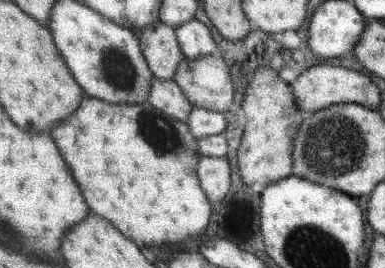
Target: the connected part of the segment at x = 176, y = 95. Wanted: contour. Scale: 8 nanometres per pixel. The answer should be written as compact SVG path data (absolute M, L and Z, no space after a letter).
M152 78L146 104L150 104L164 115L172 116L174 119L185 123L193 105L184 97L178 85L172 80Z

